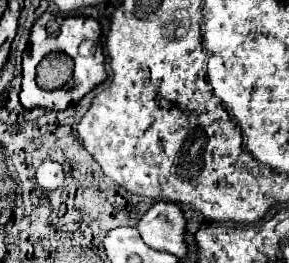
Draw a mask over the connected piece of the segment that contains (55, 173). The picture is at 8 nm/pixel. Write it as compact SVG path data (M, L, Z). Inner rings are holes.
M45 160L39 168L37 168L37 172L35 172L35 176L37 176L37 184L43 188L43 190L55 190L55 188L59 188L61 184L63 184L63 168L61 168L61 164L59 162L53 162L53 160Z

